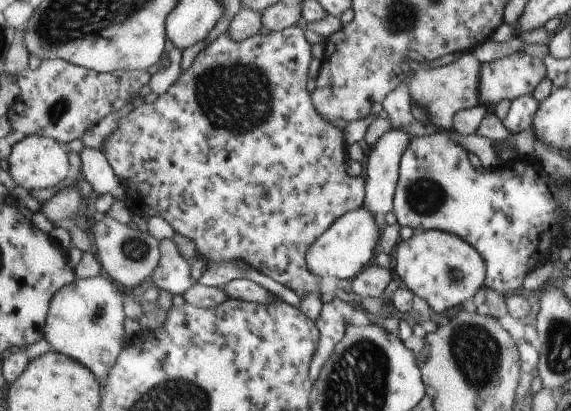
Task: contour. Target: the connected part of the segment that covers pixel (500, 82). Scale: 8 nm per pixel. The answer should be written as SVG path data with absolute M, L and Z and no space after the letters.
M518 52L490 63L480 63L478 97L483 106L494 105L501 99L530 95L531 91L546 78L544 62Z

